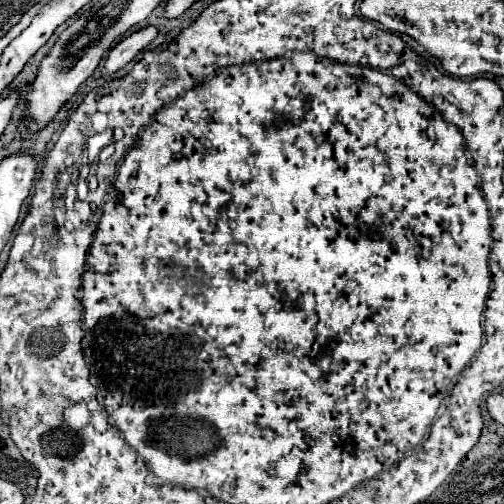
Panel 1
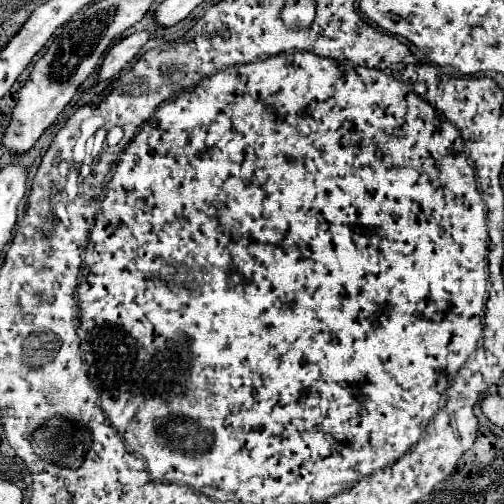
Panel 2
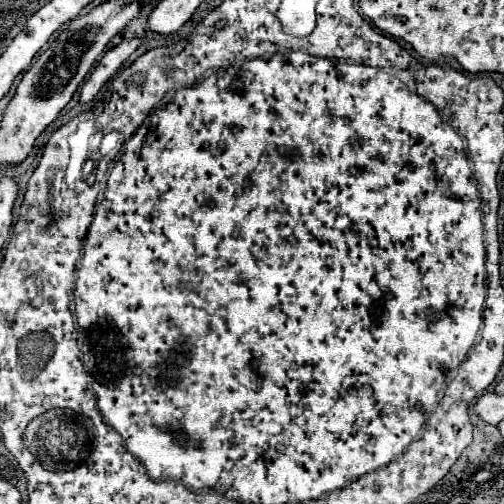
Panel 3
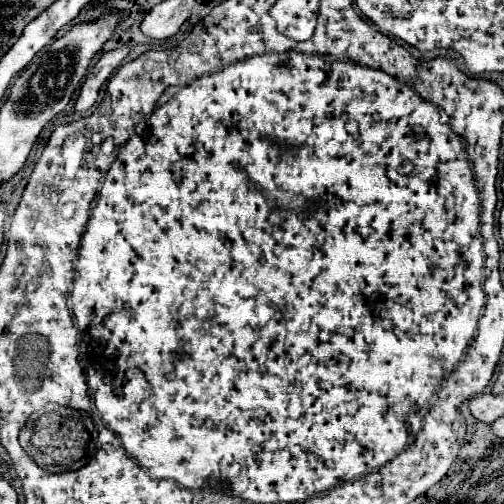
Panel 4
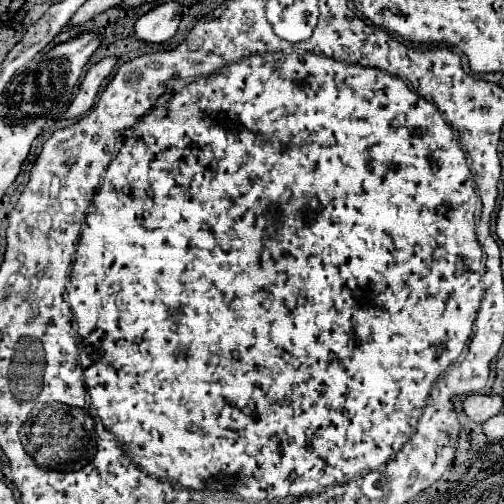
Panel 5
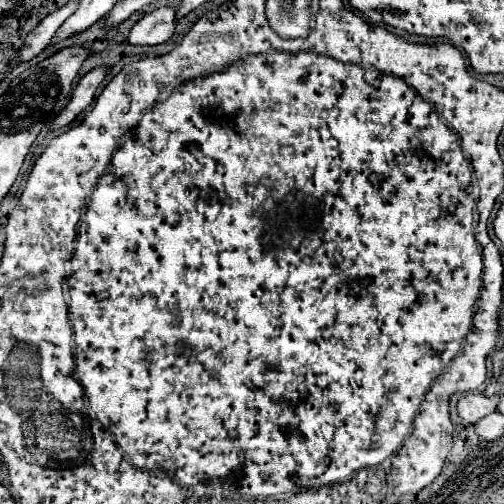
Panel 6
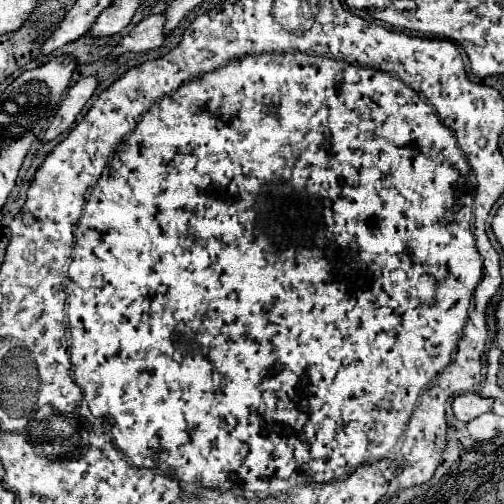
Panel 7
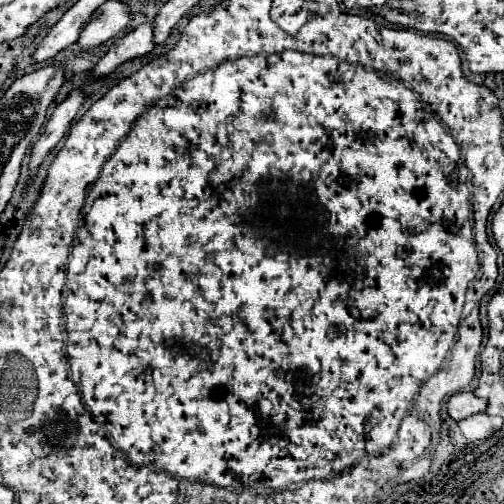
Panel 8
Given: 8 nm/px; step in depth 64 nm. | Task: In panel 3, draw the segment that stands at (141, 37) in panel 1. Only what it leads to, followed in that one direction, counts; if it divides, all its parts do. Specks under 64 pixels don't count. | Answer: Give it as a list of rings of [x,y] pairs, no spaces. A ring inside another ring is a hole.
[[[130,38],[130,40],[124,40],[120,42],[118,46],[114,46],[112,50],[108,50],[102,60],[98,62],[96,70],[92,72],[90,80],[82,86],[82,92],[80,92],[80,102],[90,102],[98,90],[102,88],[104,82],[108,82],[120,68],[122,64],[130,58],[130,54],[140,46],[140,38]]]

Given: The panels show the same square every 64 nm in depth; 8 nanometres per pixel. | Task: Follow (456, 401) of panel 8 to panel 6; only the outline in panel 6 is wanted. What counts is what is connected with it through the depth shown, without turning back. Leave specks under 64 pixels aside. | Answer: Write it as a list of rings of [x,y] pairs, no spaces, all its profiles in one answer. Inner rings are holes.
[[[464,394],[458,400],[458,414],[464,422],[476,424],[482,416],[492,414],[498,408],[498,396],[484,396],[484,394]]]

